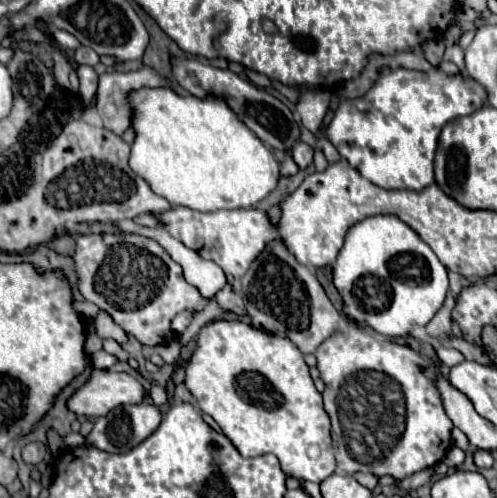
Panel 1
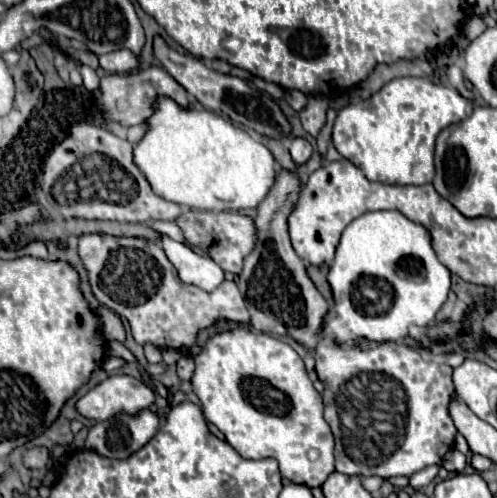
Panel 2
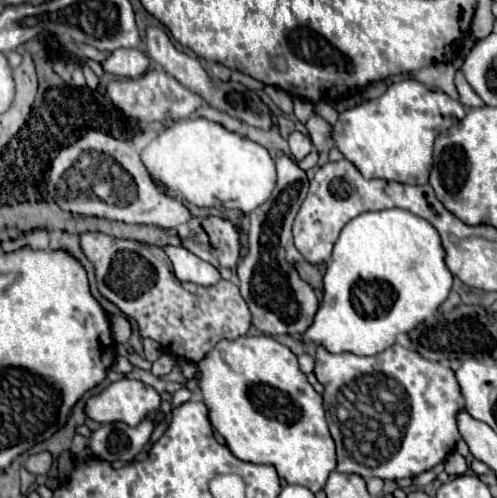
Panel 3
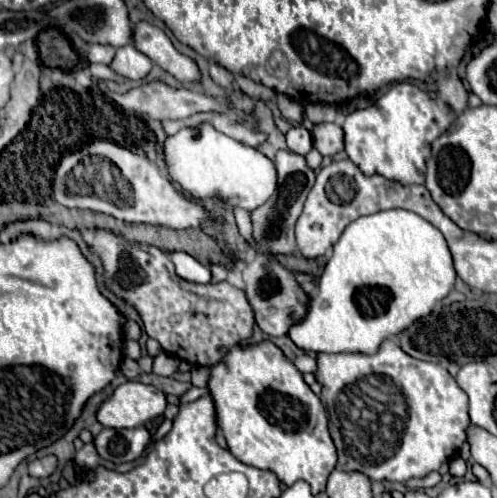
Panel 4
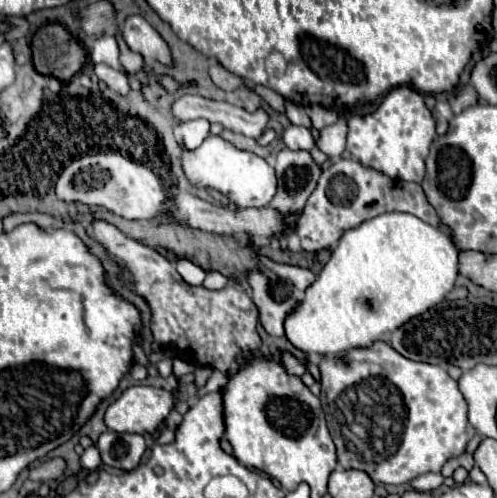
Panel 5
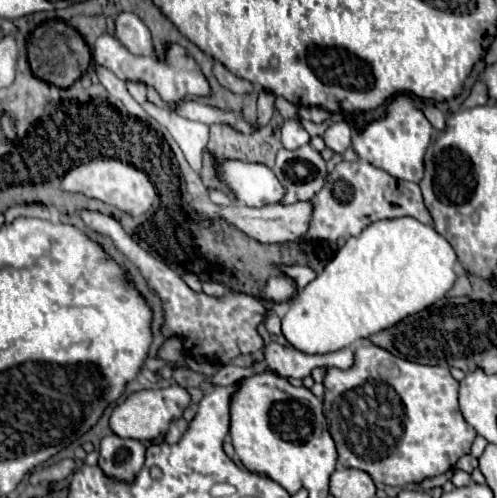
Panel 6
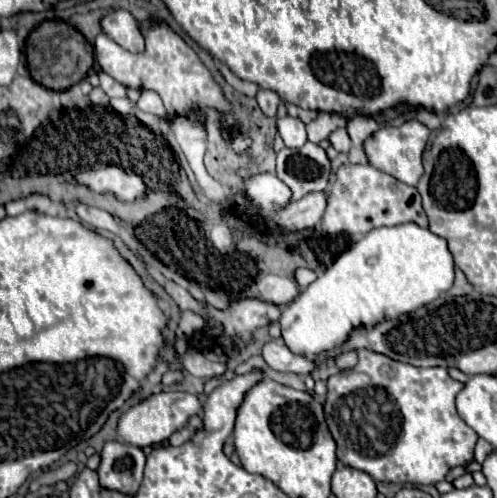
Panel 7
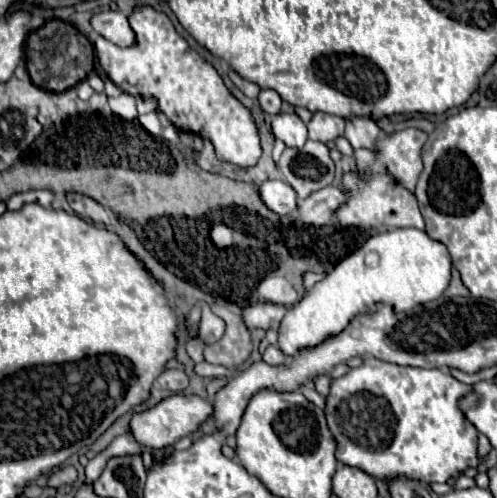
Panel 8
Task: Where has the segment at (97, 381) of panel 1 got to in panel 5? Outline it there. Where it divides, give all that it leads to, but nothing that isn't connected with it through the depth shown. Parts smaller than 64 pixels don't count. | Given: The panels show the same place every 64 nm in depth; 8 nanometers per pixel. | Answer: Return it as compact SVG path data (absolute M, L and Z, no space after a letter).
M130 386L104 414L104 424L114 432L154 432L174 408L174 394L152 386Z

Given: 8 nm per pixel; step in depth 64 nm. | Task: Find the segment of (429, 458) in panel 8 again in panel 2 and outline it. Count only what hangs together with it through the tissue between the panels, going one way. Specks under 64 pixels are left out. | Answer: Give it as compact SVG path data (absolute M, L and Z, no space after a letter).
M330 336L314 352L318 378L324 382L324 418L336 440L336 470L358 476L412 476L414 472L440 464L444 454L454 446L456 428L448 414L448 402L454 396L452 368L428 362L418 350L406 344L368 344L360 340L356 348L344 348Z

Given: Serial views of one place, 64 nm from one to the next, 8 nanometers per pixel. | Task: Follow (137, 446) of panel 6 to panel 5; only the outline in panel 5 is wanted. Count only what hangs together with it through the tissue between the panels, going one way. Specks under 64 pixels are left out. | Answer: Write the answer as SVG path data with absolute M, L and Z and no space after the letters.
M106 430L100 434L96 446L100 450L104 464L132 470L138 466L146 450L146 440L140 434L130 434L130 432L120 434L120 432Z

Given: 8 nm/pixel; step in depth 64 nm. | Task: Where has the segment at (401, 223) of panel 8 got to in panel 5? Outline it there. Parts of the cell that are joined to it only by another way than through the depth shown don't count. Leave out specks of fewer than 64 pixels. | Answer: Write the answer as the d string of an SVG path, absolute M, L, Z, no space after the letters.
M344 158L336 160L332 166L322 170L318 186L302 210L296 234L300 238L302 250L306 252L332 250L338 244L344 230L350 230L362 224L364 220L370 220L384 212L414 214L420 220L444 230L452 238L452 230L440 222L436 210L432 208L432 204L428 204L420 184L406 184L400 180L392 180L382 172L364 168L358 160L344 160Z

